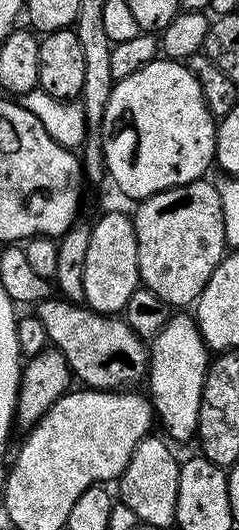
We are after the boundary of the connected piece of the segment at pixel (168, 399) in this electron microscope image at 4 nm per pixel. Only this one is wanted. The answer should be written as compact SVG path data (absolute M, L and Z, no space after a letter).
M188 312L178 313L181 313L178 317L177 314L170 316L169 322L157 332L156 337L152 338L147 370L147 382L149 381L147 393L151 398L156 420L166 429L164 432L174 442L185 441L188 437L190 440L197 432L199 403L211 360L210 350L205 344L196 320L190 314L189 317L185 314Z

